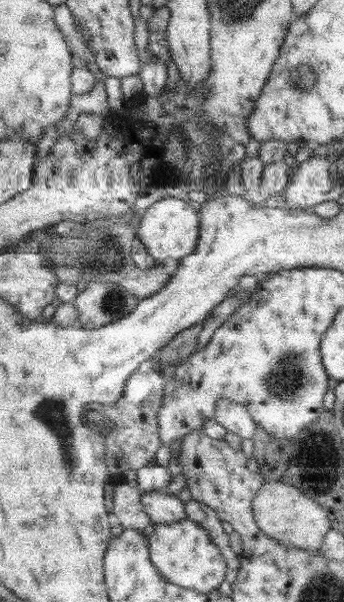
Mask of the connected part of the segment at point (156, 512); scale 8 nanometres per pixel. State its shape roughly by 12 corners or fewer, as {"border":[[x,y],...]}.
{"border":[[163,490],[144,492],[154,524],[187,518],[185,503]]}

